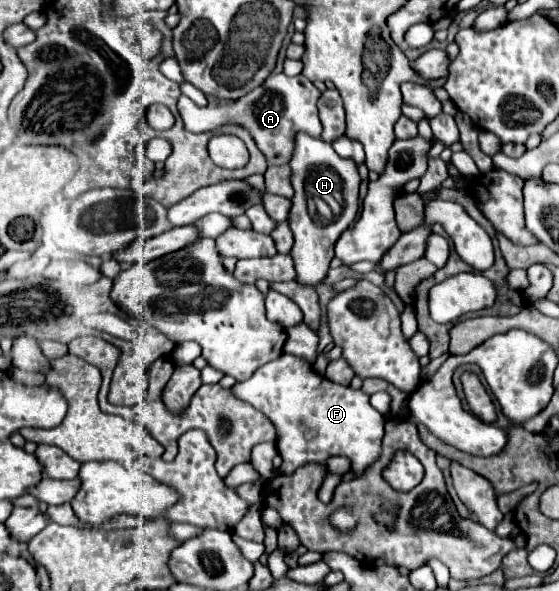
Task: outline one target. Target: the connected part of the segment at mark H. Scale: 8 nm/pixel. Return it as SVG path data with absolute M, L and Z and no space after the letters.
M296 132L294 150L288 166L292 170L292 188L294 188L292 208L288 214L288 224L294 234L294 246L290 254L296 266L296 278L302 284L314 286L328 272L328 264L334 258L334 242L352 224L354 218L358 220L360 217L362 212L362 201L359 201L358 210L360 176L354 160L338 156L330 146L330 142L314 138L306 132Z

